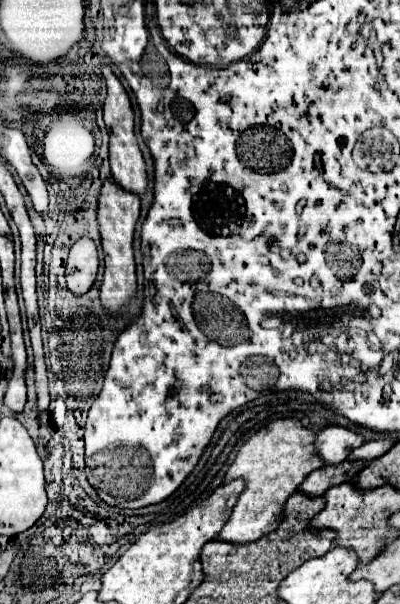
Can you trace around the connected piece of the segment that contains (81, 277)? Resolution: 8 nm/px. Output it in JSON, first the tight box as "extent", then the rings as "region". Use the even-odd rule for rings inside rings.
{"extent":[66,237,98,295],"region":[[[90,237],[78,239],[68,255],[66,265],[66,283],[68,289],[76,295],[84,295],[98,273],[98,249]]]}

